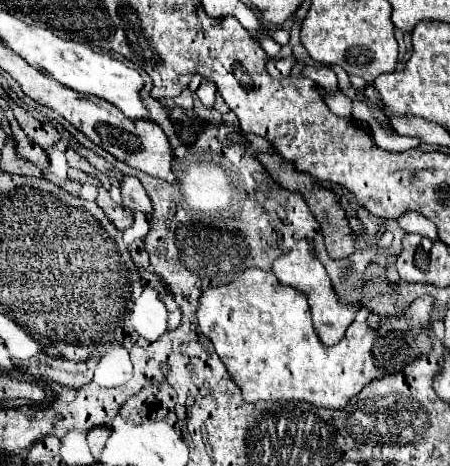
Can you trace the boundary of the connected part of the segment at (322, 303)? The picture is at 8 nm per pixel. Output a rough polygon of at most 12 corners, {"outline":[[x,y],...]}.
{"outline":[[311,239],[273,261],[283,285],[307,285],[313,325],[335,345],[359,303],[341,303]]}

